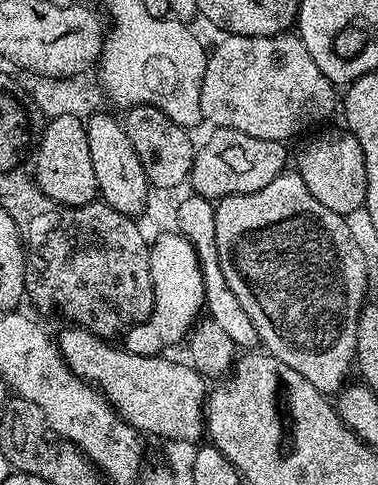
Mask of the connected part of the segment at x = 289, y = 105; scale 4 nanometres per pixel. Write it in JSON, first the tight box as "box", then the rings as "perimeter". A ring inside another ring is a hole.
{"box":[200,31,340,142],"perimeter":[[[287,31],[277,33],[271,37],[240,37],[237,35],[223,36],[223,41],[219,43],[215,49],[206,58],[206,70],[204,71],[204,83],[200,87],[200,107],[202,108],[202,116],[205,120],[210,121],[219,129],[239,129],[244,131],[244,135],[252,135],[256,139],[264,139],[265,141],[281,141],[289,142],[289,137],[297,135],[301,129],[306,129],[309,125],[314,125],[317,121],[322,121],[325,117],[330,117],[340,105],[339,94],[336,87],[324,75],[320,75],[320,67],[316,67],[316,63],[312,60],[312,55],[308,55],[308,47],[304,47],[304,43],[293,32]]]}

